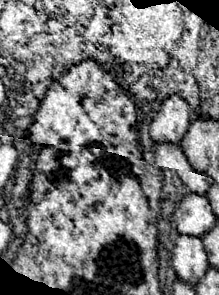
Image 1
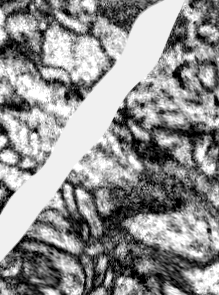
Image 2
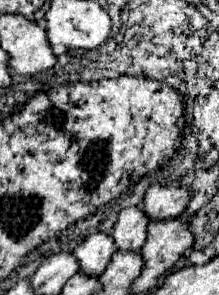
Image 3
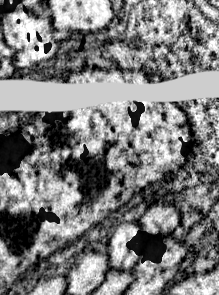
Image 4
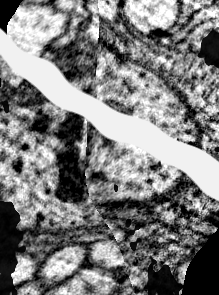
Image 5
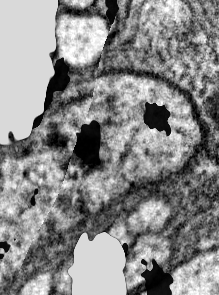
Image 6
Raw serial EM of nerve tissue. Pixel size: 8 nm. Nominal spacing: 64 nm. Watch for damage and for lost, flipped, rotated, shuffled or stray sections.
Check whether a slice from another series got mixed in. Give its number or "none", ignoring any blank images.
2

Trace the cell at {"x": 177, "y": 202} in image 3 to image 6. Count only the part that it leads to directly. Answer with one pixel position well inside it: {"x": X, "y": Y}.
{"x": 152, "y": 215}

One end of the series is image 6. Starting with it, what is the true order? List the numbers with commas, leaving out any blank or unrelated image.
6, 5, 4, 3, 1

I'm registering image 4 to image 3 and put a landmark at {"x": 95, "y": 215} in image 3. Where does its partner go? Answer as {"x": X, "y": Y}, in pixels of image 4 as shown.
{"x": 95, "y": 227}

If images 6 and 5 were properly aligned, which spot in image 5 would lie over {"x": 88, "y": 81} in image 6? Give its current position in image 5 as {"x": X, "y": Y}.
{"x": 136, "y": 48}

